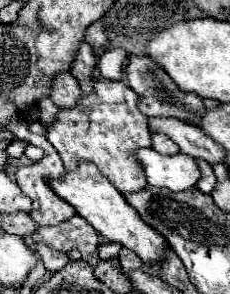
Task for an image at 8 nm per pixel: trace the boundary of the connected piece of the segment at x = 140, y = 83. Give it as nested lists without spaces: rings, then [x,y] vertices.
[[[132,57],[128,67],[126,67],[126,73],[128,73],[128,85],[136,91],[138,99],[140,99],[140,111],[144,115],[148,115],[148,117],[156,117],[156,115],[176,117],[176,119],[182,119],[186,123],[198,125],[198,117],[204,111],[202,97],[198,97],[196,93],[180,91],[158,63],[154,63],[148,57]]]

